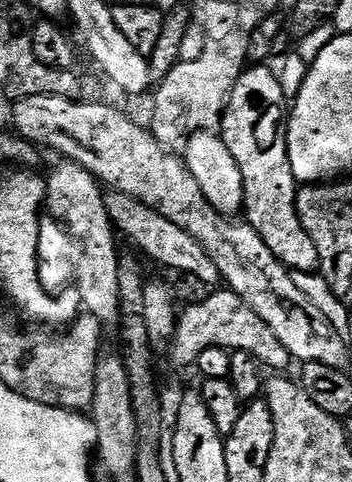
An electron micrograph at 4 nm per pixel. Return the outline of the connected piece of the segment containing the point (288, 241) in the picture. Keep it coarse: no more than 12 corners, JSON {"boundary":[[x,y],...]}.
{"boundary":[[244,68],[221,136],[246,224],[288,269],[314,274],[289,167],[283,85]]}

